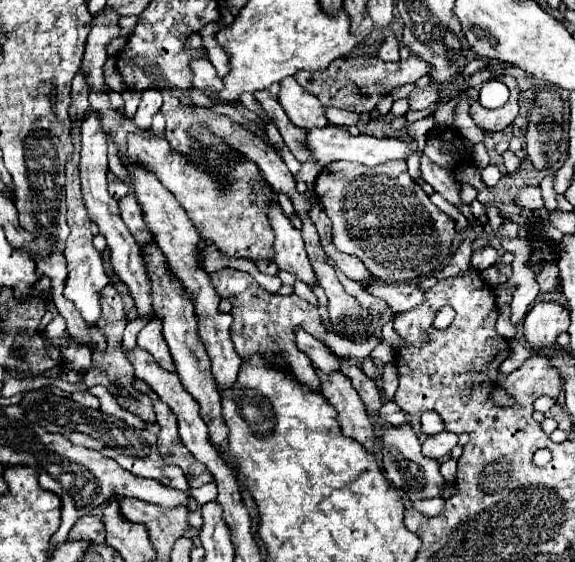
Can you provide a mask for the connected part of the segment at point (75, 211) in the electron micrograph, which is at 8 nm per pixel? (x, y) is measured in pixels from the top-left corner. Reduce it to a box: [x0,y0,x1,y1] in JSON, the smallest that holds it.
[65,119,109,325]

